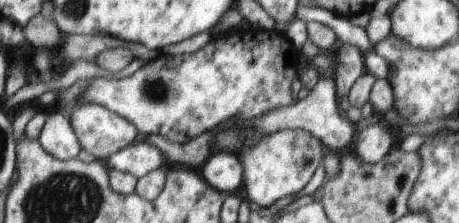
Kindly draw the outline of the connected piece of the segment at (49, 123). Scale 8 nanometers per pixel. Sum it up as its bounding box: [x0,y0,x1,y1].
[39,114,83,161]

